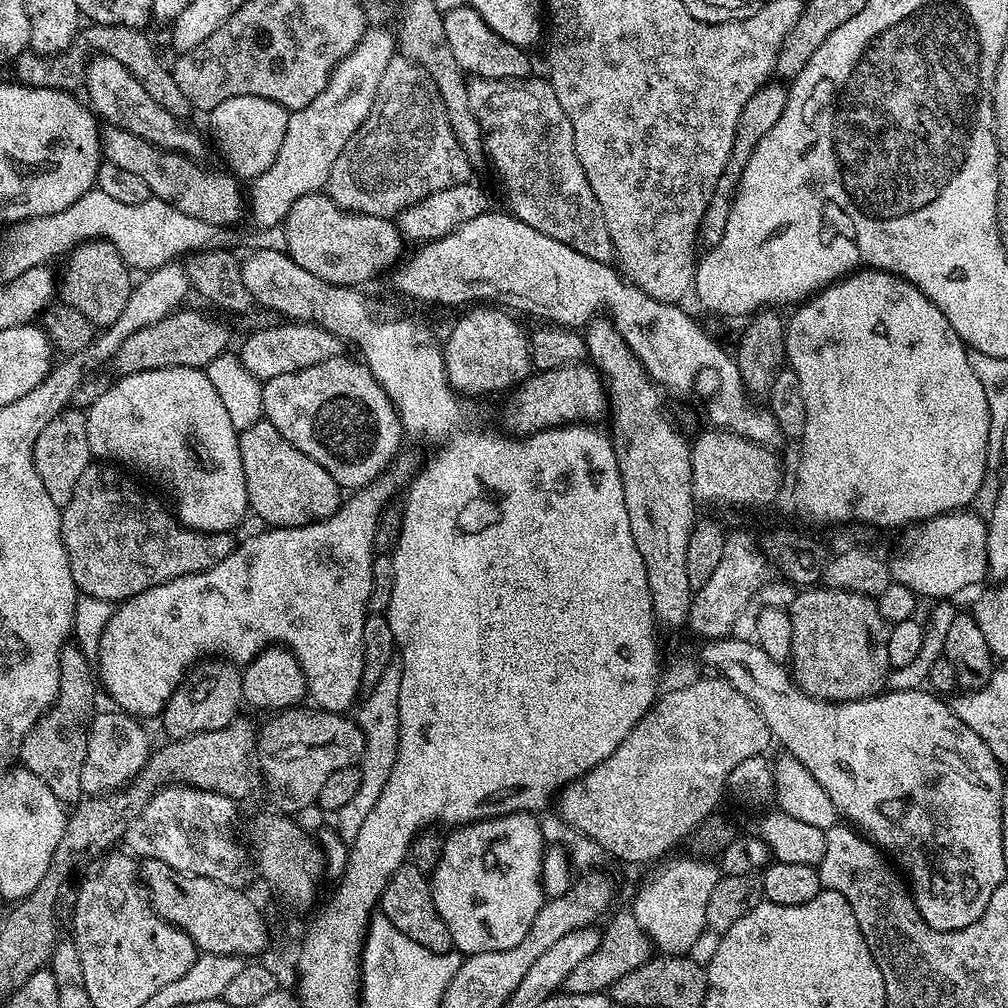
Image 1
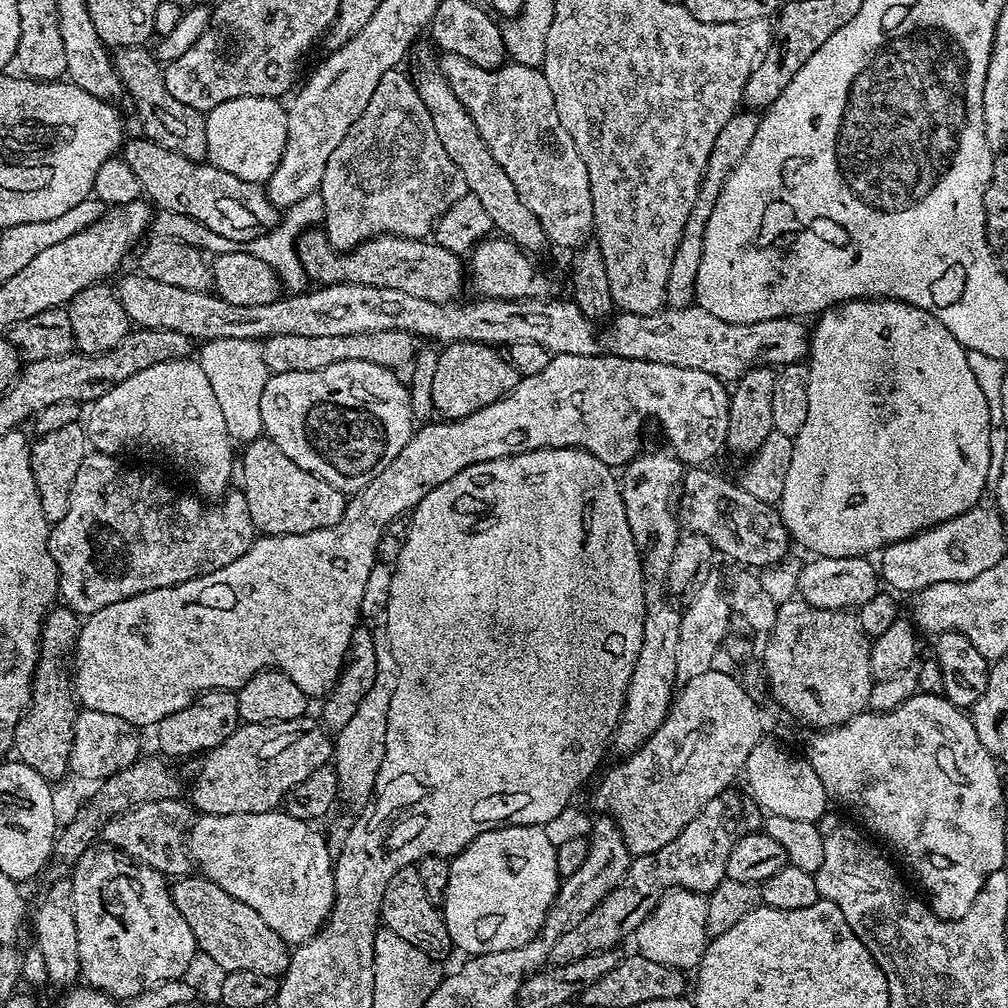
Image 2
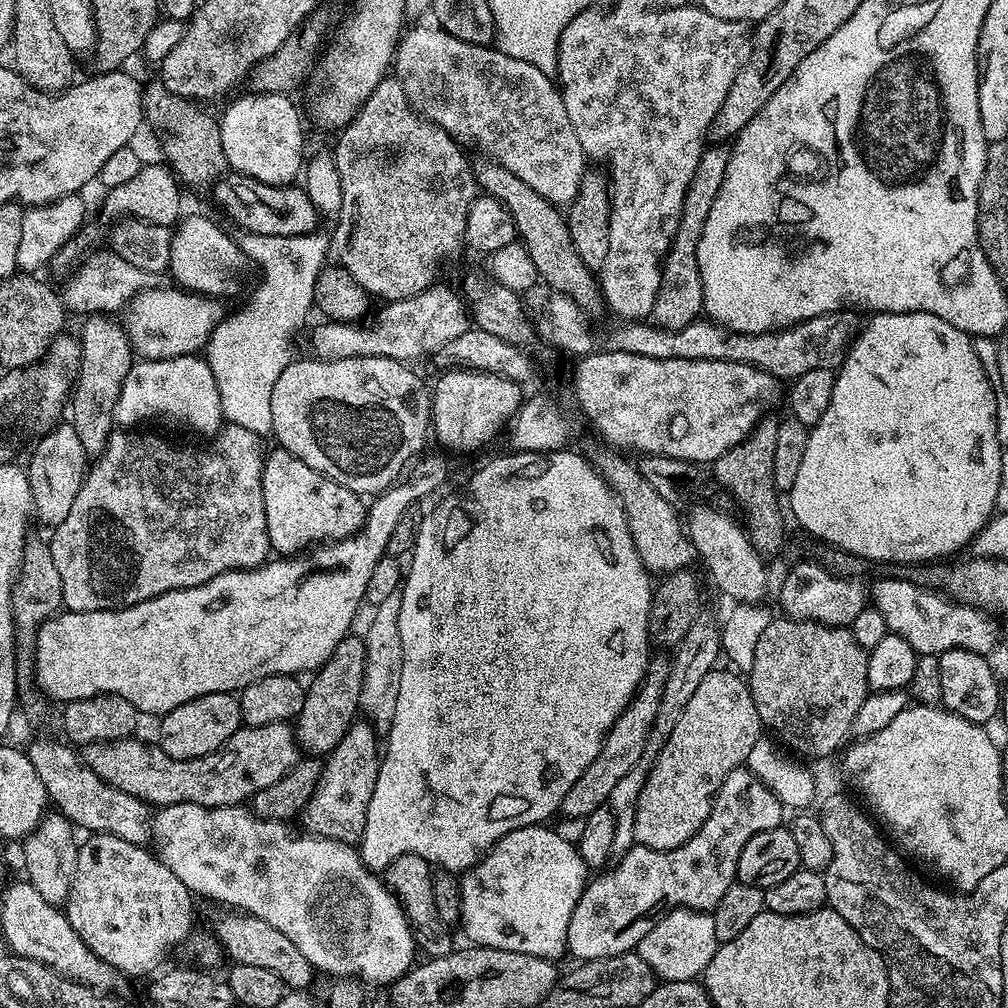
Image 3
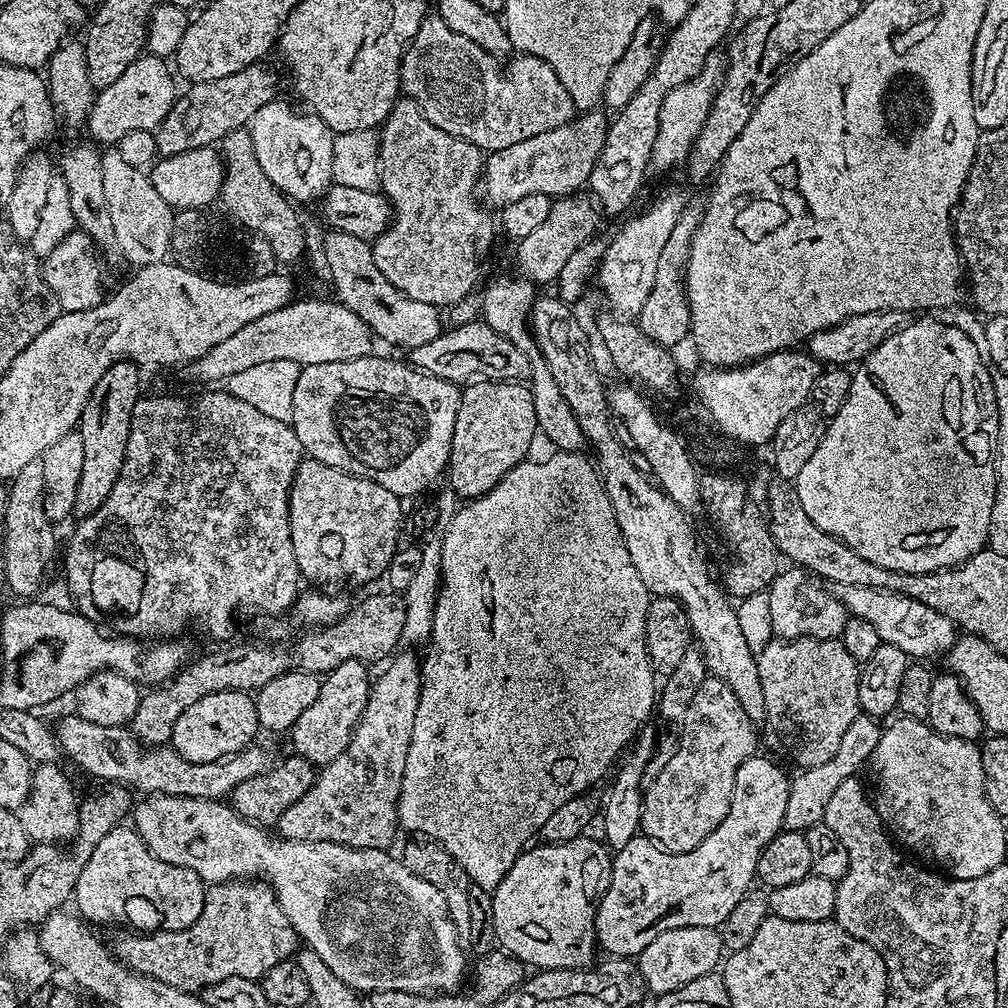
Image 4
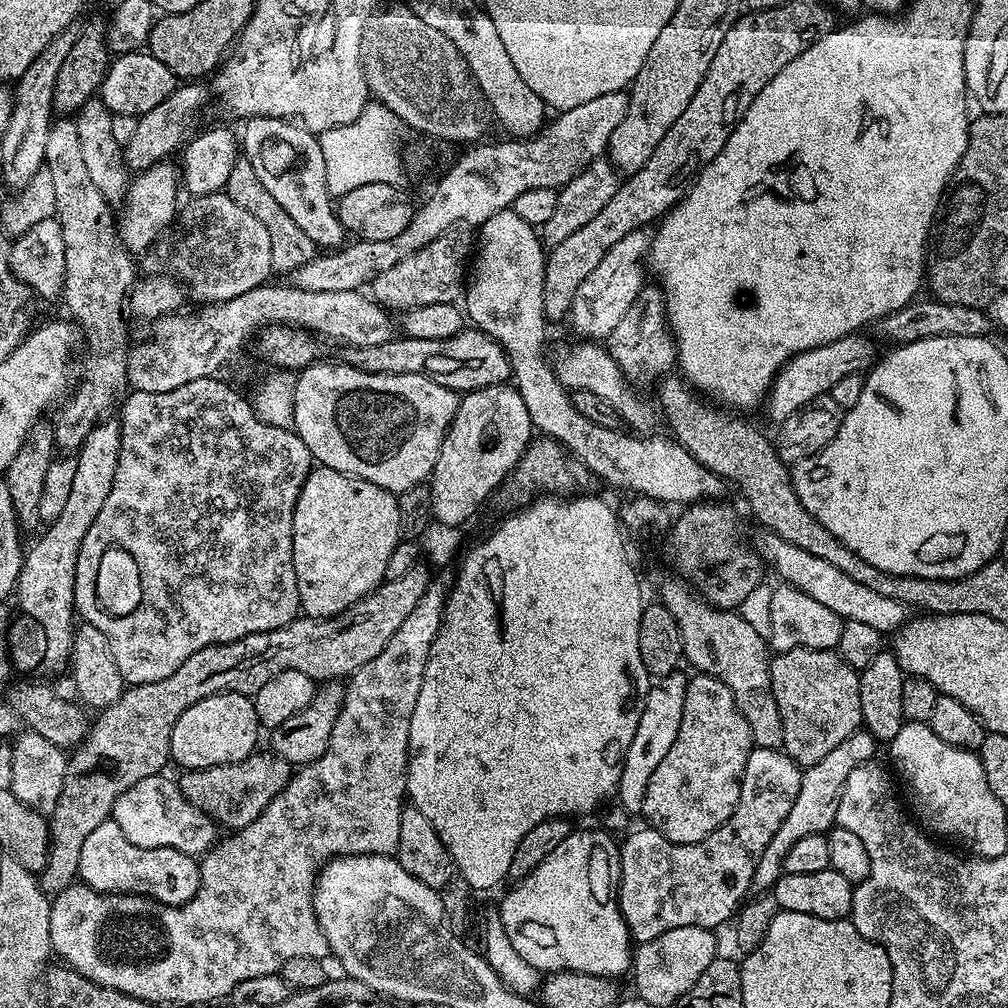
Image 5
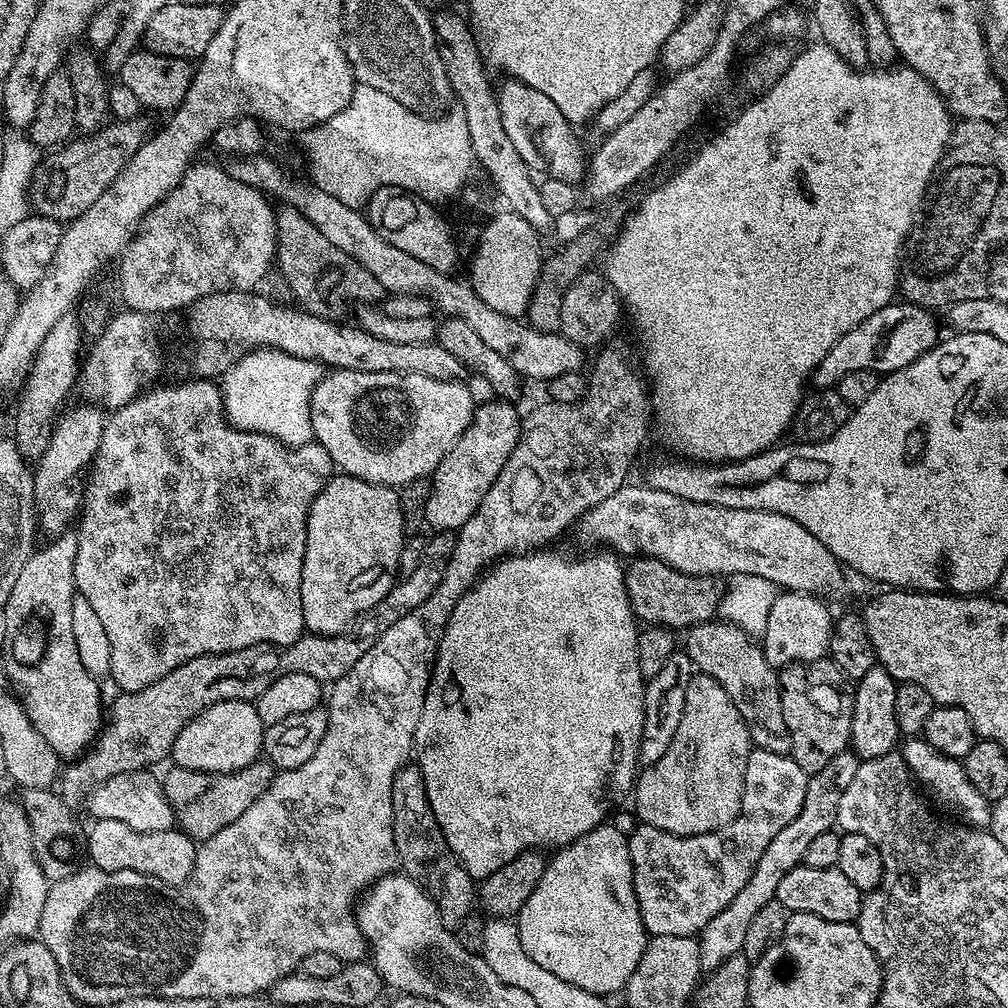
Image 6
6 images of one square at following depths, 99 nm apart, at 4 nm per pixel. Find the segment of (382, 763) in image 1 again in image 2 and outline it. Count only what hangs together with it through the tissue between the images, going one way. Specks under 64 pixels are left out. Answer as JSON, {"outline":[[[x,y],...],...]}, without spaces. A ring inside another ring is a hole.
{"outline":[[[380,634],[376,641],[376,677],[374,686],[362,698],[362,706],[354,710],[354,718],[345,728],[339,729],[334,740],[334,767],[337,776],[345,785],[352,787],[352,793],[348,800],[356,810],[365,808],[368,801],[373,799],[376,786],[380,780],[380,767],[386,758],[388,719],[390,718],[391,699],[394,698],[394,690],[398,690],[398,674],[400,663],[396,661],[396,655],[387,635]]]}

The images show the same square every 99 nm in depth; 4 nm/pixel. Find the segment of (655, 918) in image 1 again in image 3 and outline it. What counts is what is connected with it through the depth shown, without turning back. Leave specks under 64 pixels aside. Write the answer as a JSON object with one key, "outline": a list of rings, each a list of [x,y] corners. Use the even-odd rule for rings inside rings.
{"outline":[[[676,908],[673,912],[665,912],[660,921],[638,942],[634,951],[654,970],[661,981],[682,982],[703,977],[714,958],[718,941],[714,930],[714,918],[706,912],[695,912],[692,908]]]}

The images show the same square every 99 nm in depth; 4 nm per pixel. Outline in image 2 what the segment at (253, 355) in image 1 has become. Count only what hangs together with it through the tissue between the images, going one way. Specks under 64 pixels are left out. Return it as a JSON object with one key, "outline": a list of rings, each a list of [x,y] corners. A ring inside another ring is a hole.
{"outline":[[[385,329],[358,334],[298,336],[274,335],[263,343],[264,360],[271,373],[322,369],[338,361],[368,360],[393,370],[406,365],[414,354],[415,337],[407,329]]]}

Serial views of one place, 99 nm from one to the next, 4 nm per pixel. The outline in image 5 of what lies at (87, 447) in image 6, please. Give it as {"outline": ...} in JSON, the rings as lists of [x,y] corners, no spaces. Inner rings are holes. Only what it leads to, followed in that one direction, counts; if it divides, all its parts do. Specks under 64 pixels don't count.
{"outline":[[[62,116],[51,123],[44,167],[51,173],[56,199],[54,216],[62,226],[62,240],[66,245],[62,301],[69,312],[67,315],[78,328],[80,326],[89,352],[76,390],[73,389],[70,400],[52,424],[57,449],[74,452],[127,391],[130,343],[122,314],[136,277],[133,257],[119,238],[111,203],[88,176],[76,124],[71,117]]]}

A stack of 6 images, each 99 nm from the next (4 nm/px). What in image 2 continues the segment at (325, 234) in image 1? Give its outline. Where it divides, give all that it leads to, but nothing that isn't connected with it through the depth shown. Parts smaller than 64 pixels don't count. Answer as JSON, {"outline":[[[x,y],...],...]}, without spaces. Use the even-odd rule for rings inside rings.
{"outline":[[[312,230],[303,237],[303,247],[308,247],[306,262],[313,280],[321,285],[365,284],[368,287],[393,287],[404,290],[411,296],[426,298],[445,304],[457,299],[456,296],[466,284],[466,268],[460,265],[461,257],[446,246],[428,238],[414,236],[376,235],[365,238],[349,251],[337,251],[328,243],[323,231]]]}

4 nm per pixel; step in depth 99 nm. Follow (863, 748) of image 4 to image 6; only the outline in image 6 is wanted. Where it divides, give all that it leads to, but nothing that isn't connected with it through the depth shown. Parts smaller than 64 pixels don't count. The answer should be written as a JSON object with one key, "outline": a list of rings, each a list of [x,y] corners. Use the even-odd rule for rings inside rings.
{"outline":[[[845,750],[839,752],[834,758],[830,758],[830,762],[826,762],[826,766],[822,766],[822,770],[809,775],[806,799],[802,801],[802,810],[798,814],[798,818],[794,818],[794,822],[790,822],[790,826],[784,827],[774,837],[774,842],[770,842],[770,846],[766,846],[766,851],[762,853],[762,858],[758,858],[758,862],[750,874],[750,882],[746,882],[746,886],[742,886],[742,890],[738,890],[738,894],[734,894],[730,906],[726,906],[718,914],[714,914],[714,918],[710,918],[710,922],[706,922],[704,929],[699,932],[698,958],[700,959],[701,973],[712,972],[718,966],[722,966],[722,962],[726,962],[726,958],[734,958],[734,954],[744,951],[746,929],[750,927],[754,914],[758,914],[758,910],[762,910],[762,906],[766,906],[766,902],[776,899],[778,882],[782,882],[782,878],[786,878],[786,874],[790,874],[790,870],[803,864],[806,846],[810,846],[810,841],[818,838],[818,834],[826,834],[837,827],[838,802],[842,802],[842,794],[846,790],[846,786],[850,786],[854,774],[858,774],[860,762],[861,759],[855,752]]]}

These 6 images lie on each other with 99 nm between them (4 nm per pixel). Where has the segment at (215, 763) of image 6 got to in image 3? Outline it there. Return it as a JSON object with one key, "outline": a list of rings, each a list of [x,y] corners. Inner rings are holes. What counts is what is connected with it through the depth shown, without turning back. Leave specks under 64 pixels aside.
{"outline":[[[231,692],[206,694],[163,713],[158,747],[175,760],[189,760],[210,754],[224,745],[242,727],[240,701]]]}

